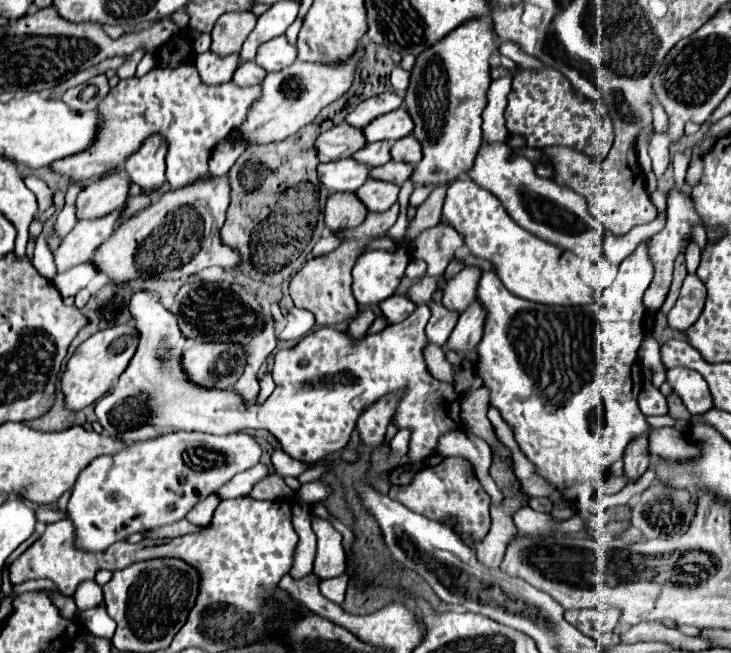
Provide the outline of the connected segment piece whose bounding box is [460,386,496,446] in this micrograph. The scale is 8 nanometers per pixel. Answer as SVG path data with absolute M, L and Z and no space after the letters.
M482 386L482 388L474 390L474 392L464 394L462 396L462 412L460 412L460 418L462 418L464 428L468 428L472 434L484 438L486 442L488 440L494 440L494 442L488 442L488 444L490 446L496 446L494 426L486 418L488 404L490 404L490 394L488 394L488 388L486 386Z

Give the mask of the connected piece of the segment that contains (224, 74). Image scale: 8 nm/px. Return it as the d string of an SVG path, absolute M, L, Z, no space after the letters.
M208 50L208 52L196 56L194 66L198 68L200 78L206 84L224 84L224 82L232 80L232 74L238 66L238 56L236 54L218 56L216 52Z

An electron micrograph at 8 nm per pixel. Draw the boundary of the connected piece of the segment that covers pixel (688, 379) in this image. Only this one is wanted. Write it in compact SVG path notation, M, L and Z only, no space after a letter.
M678 366L668 370L666 380L674 388L674 392L682 398L684 406L692 416L700 416L714 408L708 384L696 370Z

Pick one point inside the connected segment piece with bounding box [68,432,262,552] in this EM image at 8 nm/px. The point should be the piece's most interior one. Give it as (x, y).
(122, 493)

